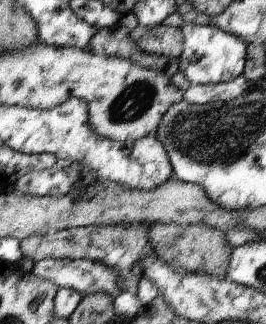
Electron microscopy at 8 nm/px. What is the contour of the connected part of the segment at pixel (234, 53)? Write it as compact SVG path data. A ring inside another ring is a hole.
M185 23L183 54L179 59L179 71L185 74L190 84L217 84L231 82L244 73L247 43L237 35L229 34L210 25Z

